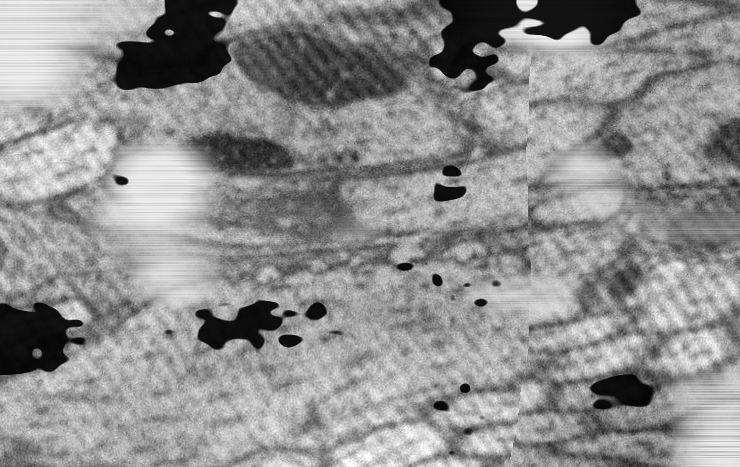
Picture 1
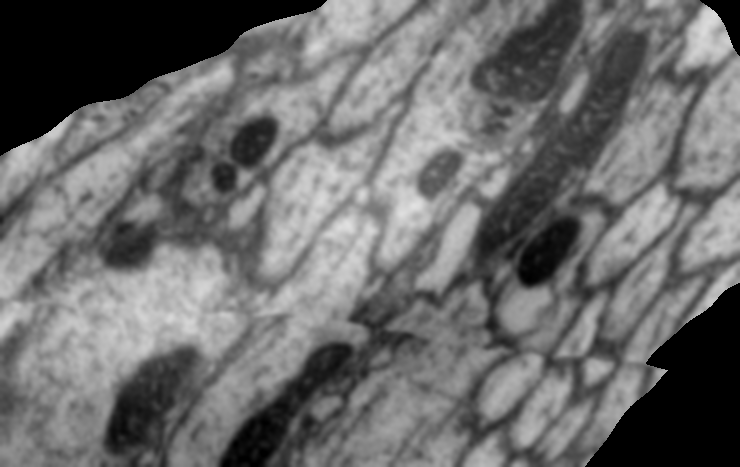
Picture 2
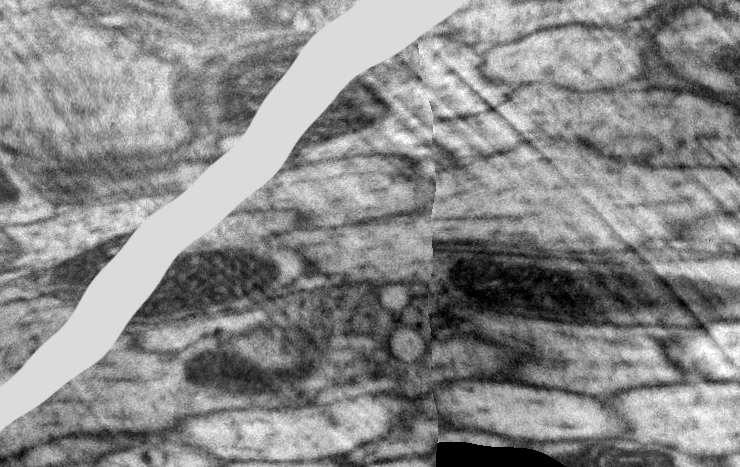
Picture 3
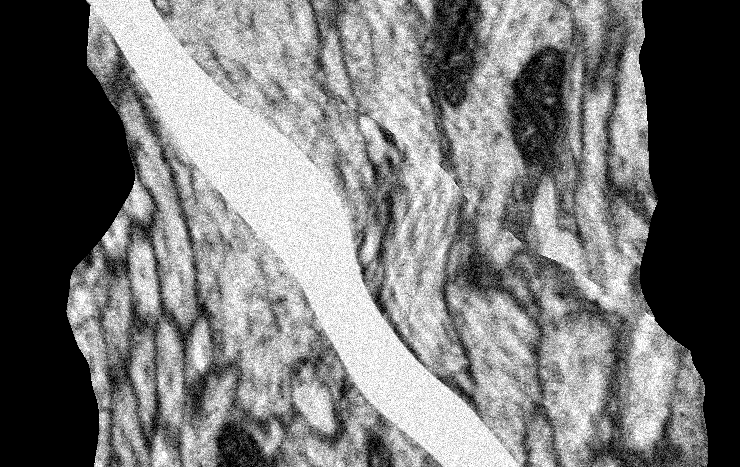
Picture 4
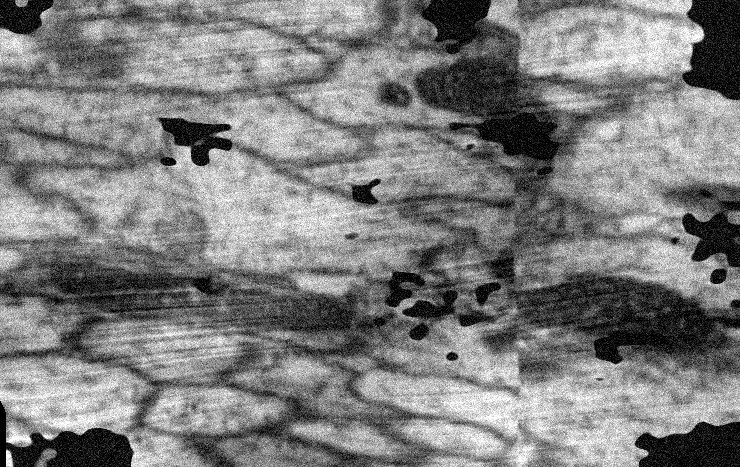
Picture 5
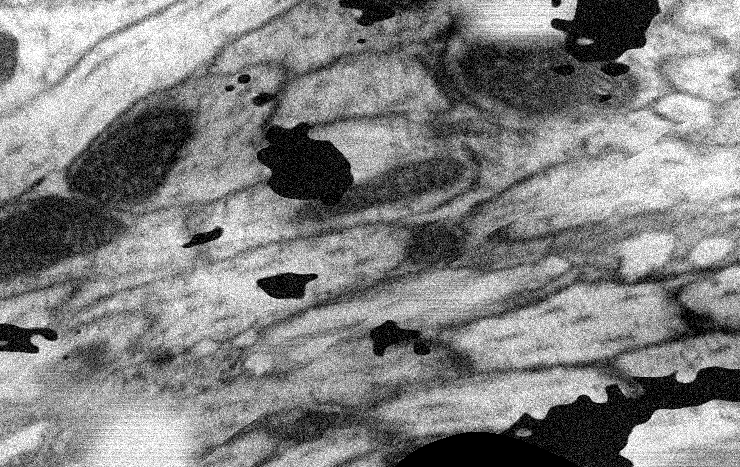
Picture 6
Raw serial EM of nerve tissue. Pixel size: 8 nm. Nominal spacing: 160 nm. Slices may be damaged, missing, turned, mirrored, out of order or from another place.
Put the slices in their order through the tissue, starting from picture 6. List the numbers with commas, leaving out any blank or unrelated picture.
6, 3, 5, 2, 4, 1

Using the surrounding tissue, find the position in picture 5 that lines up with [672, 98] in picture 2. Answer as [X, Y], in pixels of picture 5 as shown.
[32, 329]

